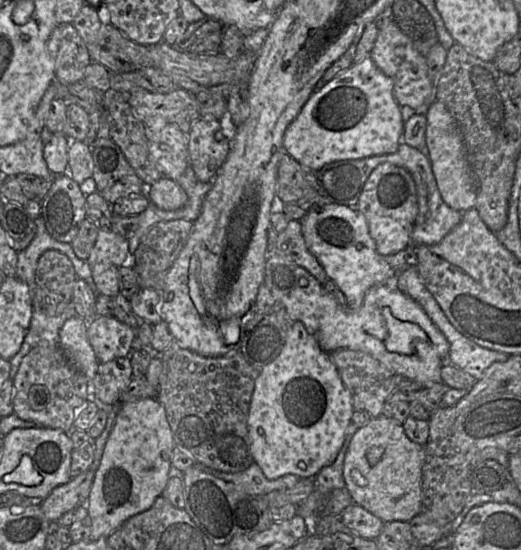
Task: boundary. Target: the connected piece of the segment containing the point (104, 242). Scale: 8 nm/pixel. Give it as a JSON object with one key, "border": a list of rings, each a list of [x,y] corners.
{"border":[[[99,229],[95,244],[87,262],[92,266],[95,263],[110,263],[116,267],[131,262],[129,240],[110,229]]]}

